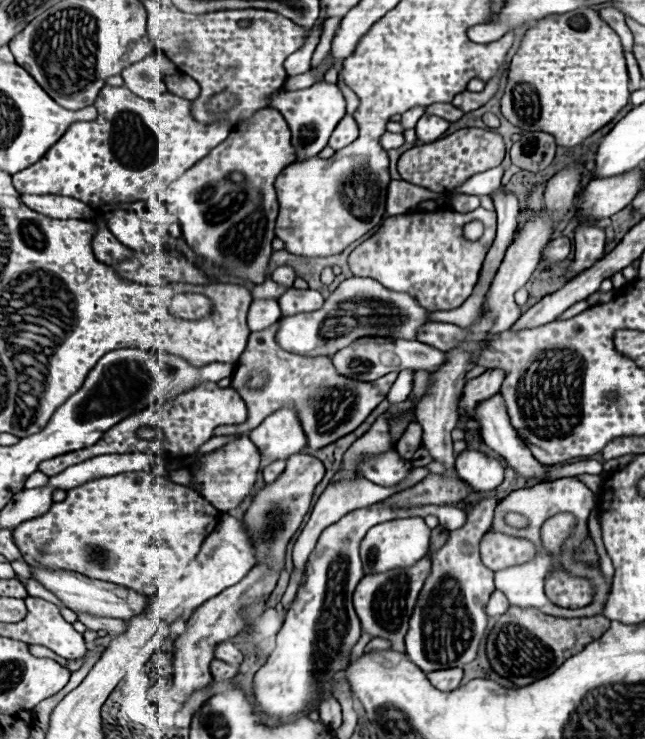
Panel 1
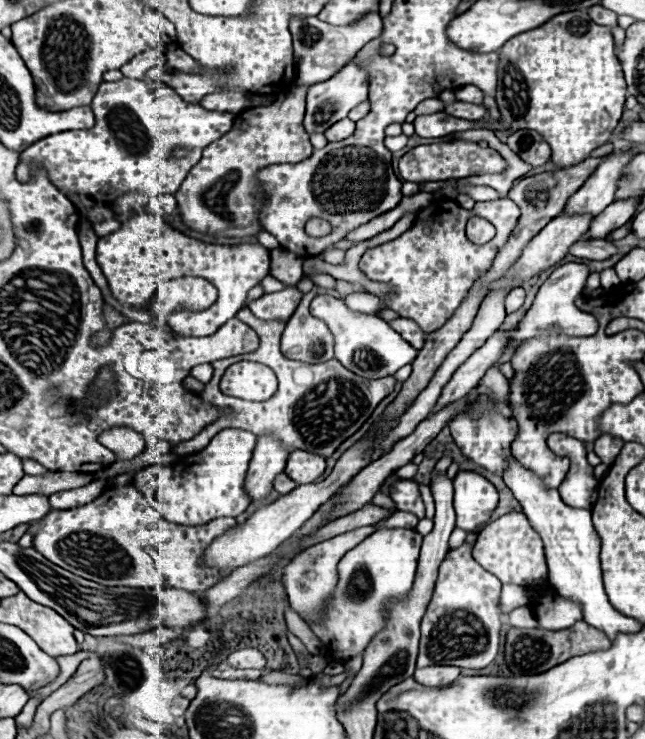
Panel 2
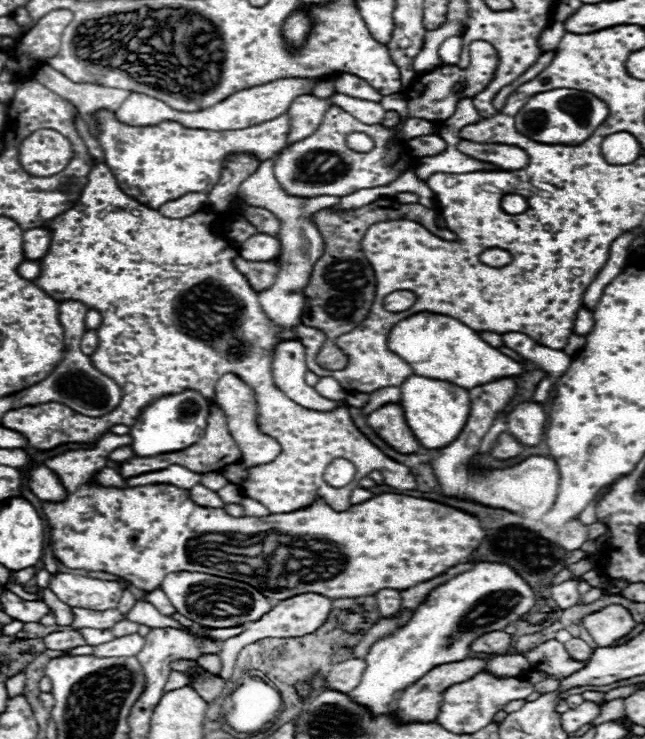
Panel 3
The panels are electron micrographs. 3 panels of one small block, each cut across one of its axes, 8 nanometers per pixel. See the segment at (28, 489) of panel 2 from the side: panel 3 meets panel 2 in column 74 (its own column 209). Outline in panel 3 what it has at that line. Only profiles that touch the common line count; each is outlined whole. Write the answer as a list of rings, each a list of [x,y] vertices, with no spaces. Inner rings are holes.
[[[208,472],[208,474],[202,474],[202,482],[200,484],[204,484],[206,488],[218,492],[222,486],[228,484],[228,480],[220,472]]]

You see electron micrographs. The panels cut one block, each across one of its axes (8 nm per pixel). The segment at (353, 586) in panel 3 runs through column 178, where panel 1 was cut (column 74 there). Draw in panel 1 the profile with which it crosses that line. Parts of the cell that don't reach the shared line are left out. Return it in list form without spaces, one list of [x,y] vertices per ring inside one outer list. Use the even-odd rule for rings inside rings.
[[[126,472],[126,474],[118,474],[118,476],[108,476],[108,478],[96,478],[96,480],[90,480],[88,484],[82,484],[78,488],[72,488],[68,490],[68,496],[64,502],[54,502],[52,508],[44,514],[44,516],[38,516],[38,518],[32,518],[32,520],[26,520],[22,522],[20,526],[14,528],[14,542],[16,546],[20,548],[24,560],[34,566],[34,568],[52,568],[52,570],[72,570],[72,572],[80,572],[84,576],[90,576],[90,578],[96,578],[96,580],[104,580],[104,582],[112,582],[112,584],[118,584],[118,586],[126,586],[126,588],[132,588],[144,596],[152,597],[158,591],[159,594],[168,594],[172,590],[174,583],[182,578],[184,569],[188,564],[196,558],[204,538],[214,530],[216,522],[220,518],[220,512],[216,508],[212,508],[212,504],[208,504],[200,494],[196,494],[192,488],[188,486],[180,486],[180,484],[174,484],[174,482],[166,482],[164,478],[156,478],[148,472]]]

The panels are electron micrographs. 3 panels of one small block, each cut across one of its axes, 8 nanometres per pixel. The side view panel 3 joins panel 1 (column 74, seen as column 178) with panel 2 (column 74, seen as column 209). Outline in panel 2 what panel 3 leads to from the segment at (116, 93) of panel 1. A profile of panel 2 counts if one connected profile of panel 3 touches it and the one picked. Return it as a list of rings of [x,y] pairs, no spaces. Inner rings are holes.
[[[132,78],[102,82],[92,100],[92,110],[96,116],[94,128],[52,134],[28,146],[20,154],[16,179],[30,182],[32,170],[42,168],[56,188],[86,194],[98,204],[112,204],[126,192],[174,194],[190,168],[202,158],[202,150],[234,124],[230,112],[188,104],[168,86],[158,88],[158,84]],[[174,148],[182,148],[186,154],[172,156]]]

